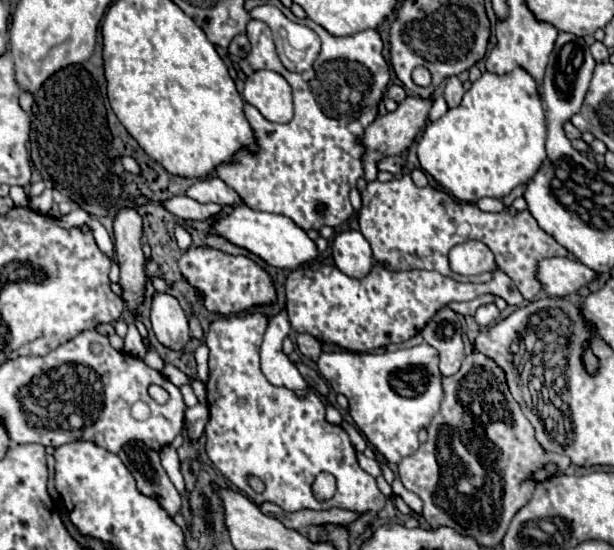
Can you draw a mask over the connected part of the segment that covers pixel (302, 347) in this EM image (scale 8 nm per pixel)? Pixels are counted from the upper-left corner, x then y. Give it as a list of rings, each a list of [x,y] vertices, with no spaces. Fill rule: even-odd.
[[[309,334],[297,336],[297,348],[305,358],[311,358],[311,360],[317,360],[321,354],[321,342]]]

